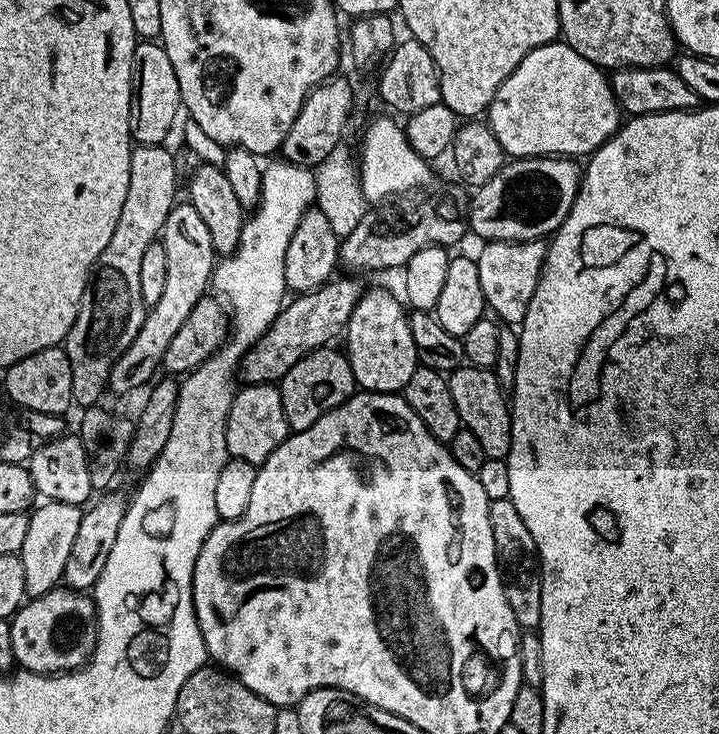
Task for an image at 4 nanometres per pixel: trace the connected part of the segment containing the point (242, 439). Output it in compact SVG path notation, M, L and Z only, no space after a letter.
M249 384L233 395L226 422L226 446L231 459L262 466L266 458L270 458L270 454L274 454L276 447L287 440L289 435L280 389L276 384Z

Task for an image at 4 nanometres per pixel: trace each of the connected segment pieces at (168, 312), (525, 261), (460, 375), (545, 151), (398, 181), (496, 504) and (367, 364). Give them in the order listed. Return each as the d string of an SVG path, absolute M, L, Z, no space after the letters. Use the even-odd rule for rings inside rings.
M177 202L173 206L164 223L162 243L166 250L166 287L158 302L154 302L147 309L138 334L134 334L134 342L130 342L118 362L114 362L112 373L108 376L111 391L116 391L120 396L153 383L157 375L155 372L161 371L166 346L170 346L174 334L178 334L182 322L190 318L190 310L198 306L201 298L209 295L210 285L214 280L218 257L210 242L210 230L192 204Z
M543 239L490 240L483 247L475 261L478 278L482 282L485 305L497 321L508 326L523 325L528 304L534 298L534 290L540 281L540 271L548 253L548 244Z
M465 366L447 373L447 378L454 406L458 406L461 425L468 428L470 434L478 437L487 459L507 460L512 441L512 409L509 397L502 390L495 371L490 368Z
M563 42L538 46L518 62L518 66L498 86L486 113L486 123L494 138L512 158L525 156L567 156L587 158L614 135L622 123L620 104L612 93L612 85L605 69L582 58L578 50Z
M391 115L380 116L368 124L360 140L358 175L361 189L369 202L384 200L387 196L400 196L403 192L416 192L432 180L433 165L415 152L408 141L407 131L391 120Z
M510 499L491 501L488 513L490 531L494 534L496 565L500 571L506 602L510 602L510 611L521 629L539 629L542 618L542 574L534 534L530 534L526 522L522 522L522 514L518 514L518 506L514 506L514 502Z
M372 288L369 292L367 289L348 319L346 355L357 385L366 392L399 393L418 367L414 334L410 334L406 308L401 297L397 293L396 296L384 288Z

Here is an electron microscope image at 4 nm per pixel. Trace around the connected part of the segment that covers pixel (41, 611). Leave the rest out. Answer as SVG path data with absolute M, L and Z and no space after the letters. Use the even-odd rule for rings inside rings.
M67 586L51 588L46 594L33 596L20 605L15 616L11 617L13 654L15 663L21 669L45 674L59 674L61 672L75 672L84 667L92 657L96 645L96 602L91 595L78 592Z

